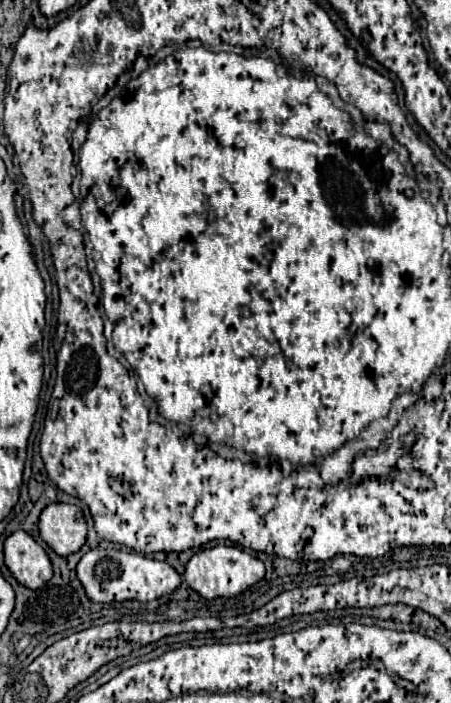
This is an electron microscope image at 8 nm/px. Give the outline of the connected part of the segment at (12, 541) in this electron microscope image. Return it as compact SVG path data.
M13 531L5 539L5 565L27 589L39 589L53 577L53 567L37 541L25 531Z

